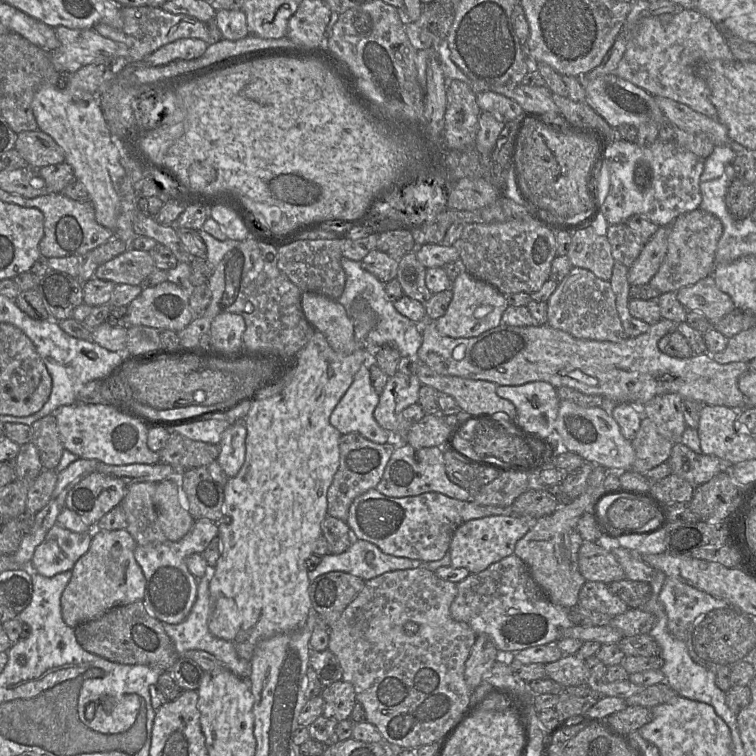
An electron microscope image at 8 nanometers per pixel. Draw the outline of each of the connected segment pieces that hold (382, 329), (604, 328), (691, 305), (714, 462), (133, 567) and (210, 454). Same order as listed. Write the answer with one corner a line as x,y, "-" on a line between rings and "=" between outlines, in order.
342,257
340,263
345,272
346,281
343,293
337,301
350,313
356,300
364,300
377,317
375,327
367,335
370,347
376,349
392,346
399,351
401,357
407,356
413,363
420,362
417,352
422,344
421,326
396,310
385,292
386,283
364,270
361,262
=
573,267
548,300
547,324
575,338
621,342
627,338
617,308
616,296
609,281
596,277
591,271
=
713,275
679,289
676,296
687,311
702,313
712,327
713,323
736,309
731,297
716,286
=
682,442
674,444
668,462
672,473
695,487
708,482
717,474
728,472
734,465
715,455
698,454
=
127,529
100,530
92,537
88,551
75,563
71,571
71,579
61,595
61,615
68,626
74,629
79,624
94,620
117,606
143,600
146,579
134,557
136,546
136,542
=
171,432
165,447
159,451
159,462
183,472
195,467
207,467
219,456
219,444
194,441

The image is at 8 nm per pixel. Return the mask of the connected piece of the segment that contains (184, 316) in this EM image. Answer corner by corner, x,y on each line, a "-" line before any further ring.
168,280
144,287
127,306
127,325
179,332
192,321
189,289

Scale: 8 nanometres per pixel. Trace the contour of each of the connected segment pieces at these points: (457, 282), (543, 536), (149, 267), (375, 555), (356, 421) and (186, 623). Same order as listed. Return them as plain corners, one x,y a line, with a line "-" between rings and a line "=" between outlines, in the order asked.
463,270
452,282
452,300
443,316
435,320
441,335
452,338
476,337
500,325
503,312
509,306
506,296
494,286
=
594,465
585,491
571,503
539,518
515,546
514,554
526,564
536,584
555,605
570,609
578,604
580,590
587,581
578,566
578,554
584,540
577,531
577,524
581,516
589,512
591,502
604,490
604,480
610,471
=
128,248
113,259
98,265
94,277
114,284
141,285
155,269
149,252
=
356,539
345,552
341,554
328,553
322,556
319,565
314,570
308,571
308,577
312,582
325,573
343,571
367,581
395,570
426,568
434,572
440,567
447,566
451,566
449,551
441,560
422,562
386,554
373,543
=
363,364
333,409
329,421
341,434
357,432
378,444
388,442
398,445
396,437
383,429
374,418
378,402
379,394
371,385
368,364
=
209,574
198,579
197,598
187,618
179,624
164,623
167,635
174,643
177,653
182,656
189,650
203,650
219,659
224,666
241,679
248,680
251,673
251,662
237,654
232,642
220,639
212,635
209,630
209,618
211,615
211,599
209,592

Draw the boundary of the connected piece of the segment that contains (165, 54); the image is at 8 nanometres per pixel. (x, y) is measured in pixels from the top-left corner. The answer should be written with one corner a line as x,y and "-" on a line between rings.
182,38
162,46
143,61
149,66
162,66
175,60
192,60
204,54
207,42
195,38

